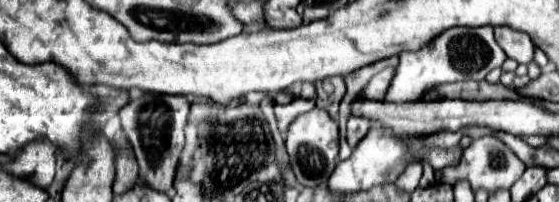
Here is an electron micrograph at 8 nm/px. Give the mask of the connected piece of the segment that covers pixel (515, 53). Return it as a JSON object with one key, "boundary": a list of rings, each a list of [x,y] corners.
{"boundary":[[[508,26],[494,28],[494,36],[498,44],[502,44],[502,50],[508,54],[508,58],[514,58],[518,64],[530,64],[534,62],[534,50],[530,36],[518,30],[512,30]]]}

